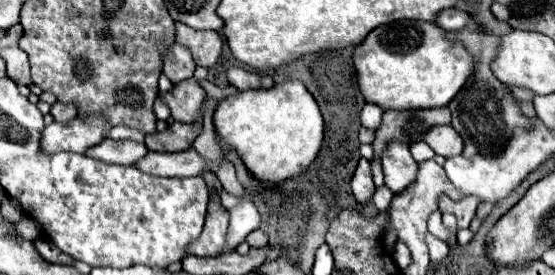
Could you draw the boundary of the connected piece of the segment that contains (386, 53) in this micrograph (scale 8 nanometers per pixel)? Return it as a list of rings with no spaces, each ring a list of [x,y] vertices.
[[[398,20],[378,26],[354,48],[352,62],[364,100],[384,110],[446,106],[474,68],[474,58],[466,54],[462,44],[450,42],[446,32],[434,26],[434,22],[418,20]]]

